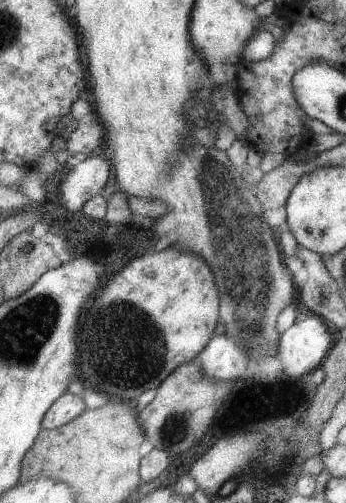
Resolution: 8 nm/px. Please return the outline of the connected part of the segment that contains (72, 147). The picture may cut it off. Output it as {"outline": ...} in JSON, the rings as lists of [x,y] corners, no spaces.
{"outline":[[[90,114],[75,123],[70,132],[64,136],[64,149],[68,153],[77,151],[87,154],[102,143],[104,129],[102,129],[100,121],[93,114]]]}

